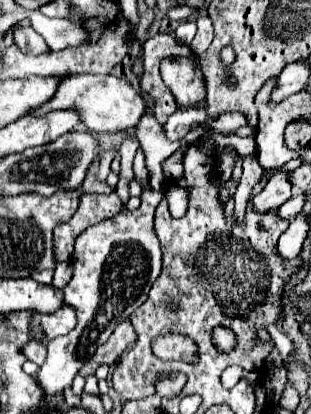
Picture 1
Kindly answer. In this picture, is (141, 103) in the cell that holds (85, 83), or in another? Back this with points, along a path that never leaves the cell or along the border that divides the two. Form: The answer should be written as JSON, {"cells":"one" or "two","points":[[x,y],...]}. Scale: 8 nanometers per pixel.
{"cells":"one","points":[[113,96]]}

